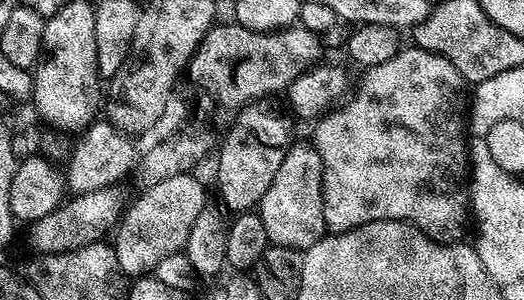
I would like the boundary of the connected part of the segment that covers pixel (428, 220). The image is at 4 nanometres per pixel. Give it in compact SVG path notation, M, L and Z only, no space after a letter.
M417 46L403 47L395 56L388 58L388 62L367 68L361 75L362 85L359 86L358 93L356 93L356 88L345 103L327 112L313 125L315 128L312 143L322 159L322 193L324 194L324 222L327 233L347 232L377 220L405 220L407 224L414 224L438 244L459 243L465 237L462 235L466 232L466 219L469 221L472 216L468 179L468 120L464 115L468 108L466 80L460 74L460 70L456 70L456 66L448 62L448 58L440 54L432 54Z

